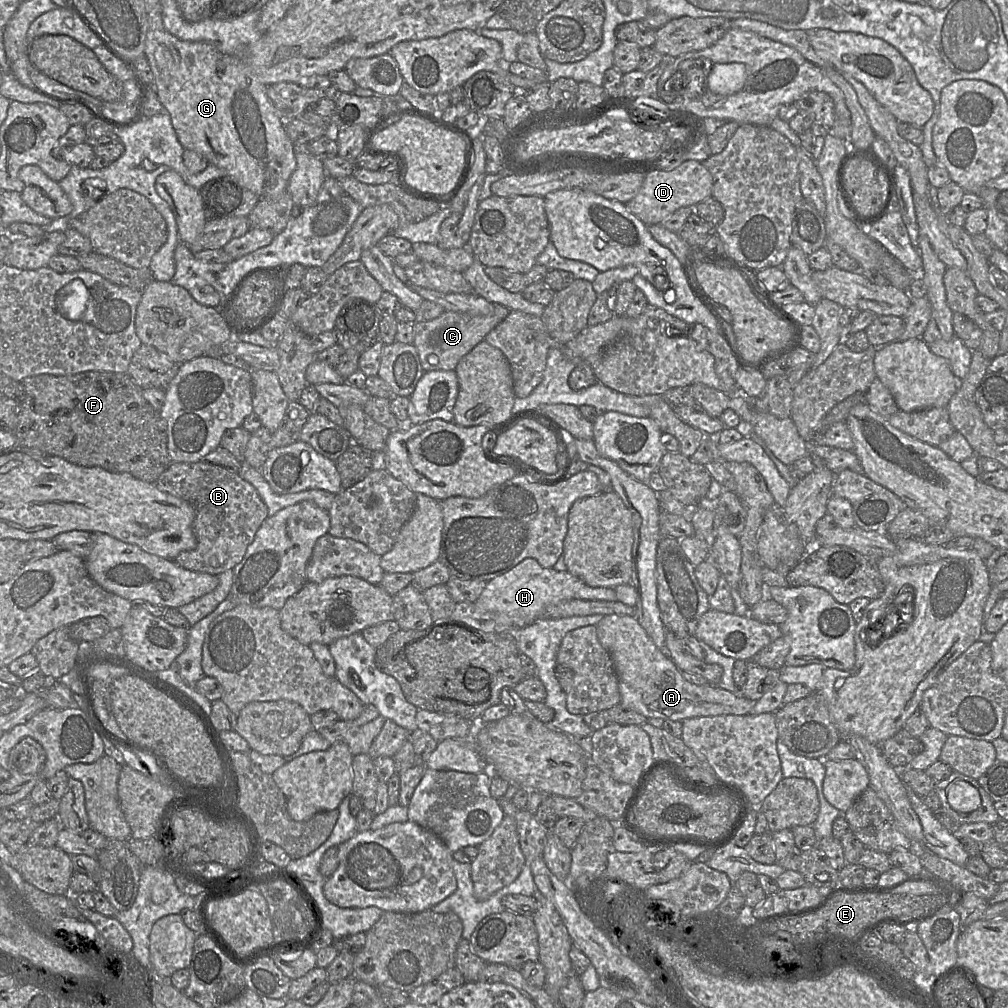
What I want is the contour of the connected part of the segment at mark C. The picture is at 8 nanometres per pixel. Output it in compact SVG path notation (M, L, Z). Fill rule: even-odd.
M494 304L493 310L484 316L470 316L468 314L445 311L433 320L415 322L413 345L418 352L424 372L455 370L459 361L483 341L486 335L499 325L509 313L510 310L507 307ZM429 354L435 354L439 359L438 363L431 365L427 359Z

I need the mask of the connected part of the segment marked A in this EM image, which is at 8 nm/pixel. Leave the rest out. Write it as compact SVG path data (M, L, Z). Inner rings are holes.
M605 615L596 624L597 637L609 653L620 692L620 704L645 717L683 721L718 715L748 715L756 701L732 693L718 685L695 685L686 681L674 661L663 654L634 616Z

